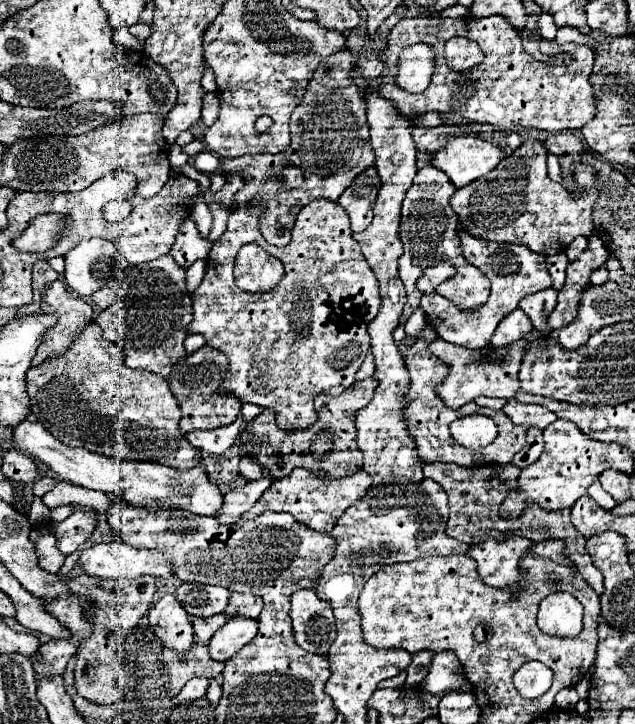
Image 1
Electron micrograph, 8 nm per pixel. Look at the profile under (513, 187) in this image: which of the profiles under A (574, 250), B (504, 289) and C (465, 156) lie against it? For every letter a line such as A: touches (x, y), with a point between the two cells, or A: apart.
A: touches (574, 239)
B: touches (503, 242)
C: touches (483, 175)

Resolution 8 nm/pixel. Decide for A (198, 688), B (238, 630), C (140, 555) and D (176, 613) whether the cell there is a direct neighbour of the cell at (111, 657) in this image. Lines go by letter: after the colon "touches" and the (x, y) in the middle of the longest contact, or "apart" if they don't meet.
A: touches (189, 679)
B: touches (211, 657)
C: touches (95, 577)
D: touches (159, 639)

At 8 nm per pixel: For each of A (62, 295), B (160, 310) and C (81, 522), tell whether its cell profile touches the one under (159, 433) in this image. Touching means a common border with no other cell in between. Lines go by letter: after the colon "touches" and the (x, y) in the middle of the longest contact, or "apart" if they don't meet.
A: touches (66, 350)
B: touches (124, 353)
C: apart

